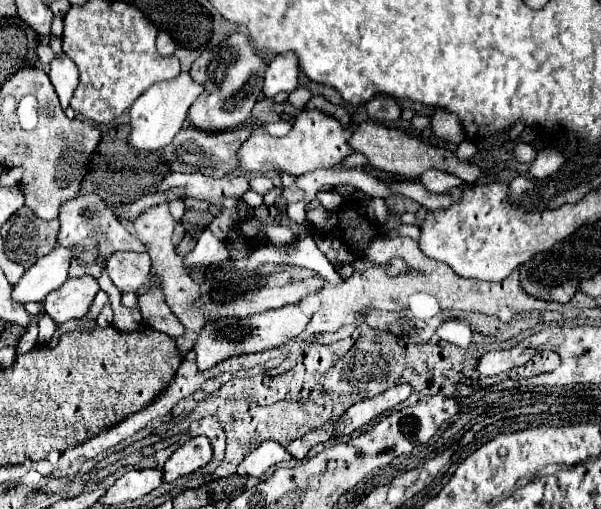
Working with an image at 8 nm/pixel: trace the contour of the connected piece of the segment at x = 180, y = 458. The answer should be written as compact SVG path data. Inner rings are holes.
M196 436L182 444L168 460L164 466L164 480L174 482L180 476L192 474L198 468L206 466L212 460L212 446L206 436Z

